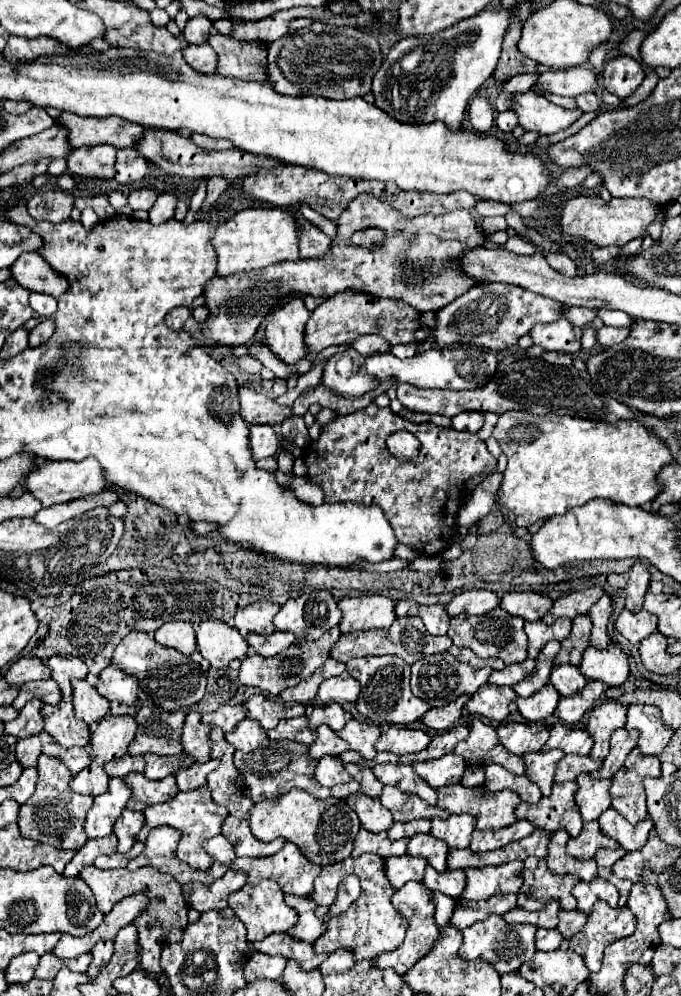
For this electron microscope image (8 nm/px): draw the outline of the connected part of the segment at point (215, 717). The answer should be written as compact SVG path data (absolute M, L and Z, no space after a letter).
M222 706L218 708L216 712L210 712L210 714L204 714L202 720L204 724L212 726L212 728L222 728L224 732L232 732L234 726L246 718L246 706Z

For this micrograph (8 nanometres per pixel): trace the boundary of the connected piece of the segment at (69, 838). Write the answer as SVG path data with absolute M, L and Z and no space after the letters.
M40 756L38 758L38 784L32 794L32 798L20 806L20 816L18 816L18 826L20 834L24 838L32 838L44 844L50 844L54 848L62 850L80 850L82 844L88 840L84 834L84 818L88 808L92 806L92 796L80 796L70 790L70 770L66 768L64 762L50 758L50 756Z

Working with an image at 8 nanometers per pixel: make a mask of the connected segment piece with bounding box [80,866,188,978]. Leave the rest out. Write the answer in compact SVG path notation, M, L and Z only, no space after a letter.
M88 866L80 872L80 878L92 888L92 892L96 896L98 910L104 914L108 914L114 908L114 904L126 896L142 892L148 898L148 908L140 916L136 916L136 920L134 920L134 924L138 928L140 968L146 974L152 974L152 978L160 978L164 974L160 968L160 962L158 962L162 948L166 944L176 944L182 938L184 928L188 926L188 908L182 898L180 884L172 876L160 872L152 866L144 866L134 872L130 872L126 868L124 870L98 870L94 866Z

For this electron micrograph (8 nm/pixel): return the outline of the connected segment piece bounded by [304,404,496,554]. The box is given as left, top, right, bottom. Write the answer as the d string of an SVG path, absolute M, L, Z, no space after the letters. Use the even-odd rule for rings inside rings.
M370 404L354 414L338 416L326 424L322 428L320 440L310 442L304 450L304 462L308 466L308 478L324 490L326 502L378 504L390 520L398 542L418 550L420 554L440 554L450 546L450 536L456 526L458 504L462 502L466 480L476 474L490 474L496 470L496 458L488 452L484 440L480 440L476 434L456 432L454 428L440 428L432 422L412 424L394 414L390 408L378 408L376 404ZM398 430L408 430L420 440L422 448L414 460L402 462L388 452L386 438Z

